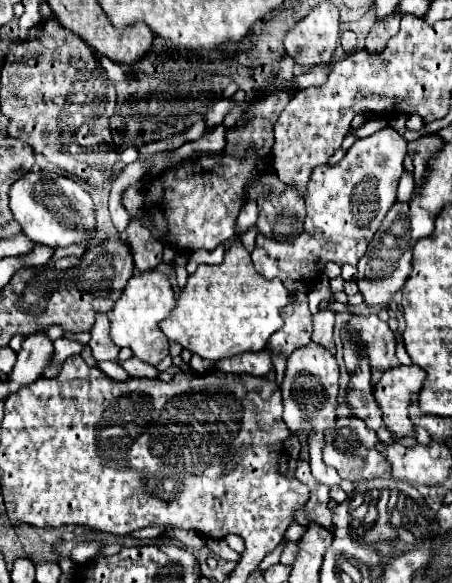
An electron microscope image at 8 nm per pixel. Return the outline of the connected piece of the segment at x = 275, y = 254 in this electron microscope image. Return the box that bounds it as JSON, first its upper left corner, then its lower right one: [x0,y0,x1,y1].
[252,127,408,357]

